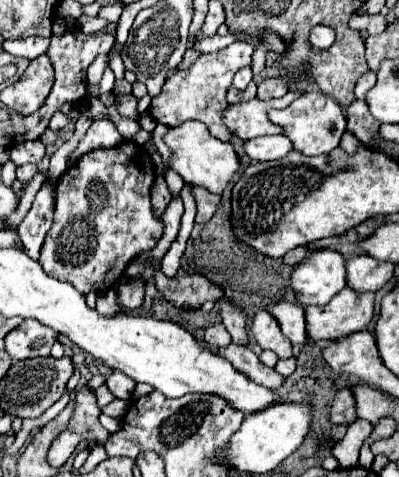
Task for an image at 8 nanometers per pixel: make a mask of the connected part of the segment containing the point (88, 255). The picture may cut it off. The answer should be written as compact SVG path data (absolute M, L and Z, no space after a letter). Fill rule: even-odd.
M134 143L134 149L94 149L82 155L56 183L54 225L46 235L38 257L42 269L56 279L70 281L82 293L92 289L106 291L116 285L128 263L142 251L150 251L164 233L162 219L154 219L154 209L150 207L150 187L154 185L154 179L154 163L142 145Z

